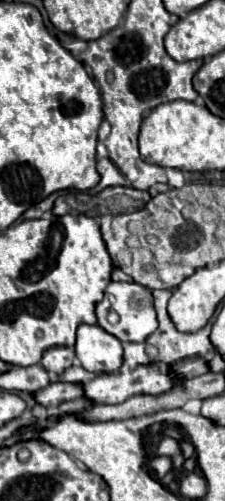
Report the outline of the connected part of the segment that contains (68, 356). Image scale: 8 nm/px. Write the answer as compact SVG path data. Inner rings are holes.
M54 347L54 349L48 349L42 357L42 367L48 371L48 373L56 373L60 375L64 369L68 369L70 365L74 365L74 359L76 359L76 353L74 349L70 347Z

